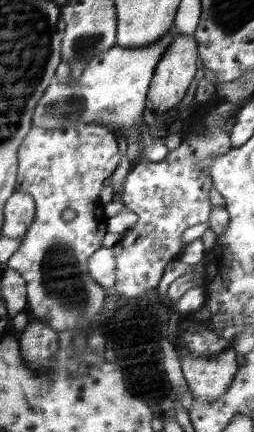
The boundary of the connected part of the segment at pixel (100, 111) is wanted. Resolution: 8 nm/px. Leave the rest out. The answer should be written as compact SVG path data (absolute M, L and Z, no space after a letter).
M173 28L166 34L155 44L148 44L147 48L132 49L114 46L97 53L87 63L80 78L70 78L66 84L53 82L36 104L33 126L54 129L76 123L98 124L116 127L119 132L136 128L141 133L143 143L141 160L154 163L162 161L169 152L166 143L155 141L148 134L149 125L142 119L142 112L146 108L147 93L154 80L155 69L163 59L164 52L171 48L178 31Z

